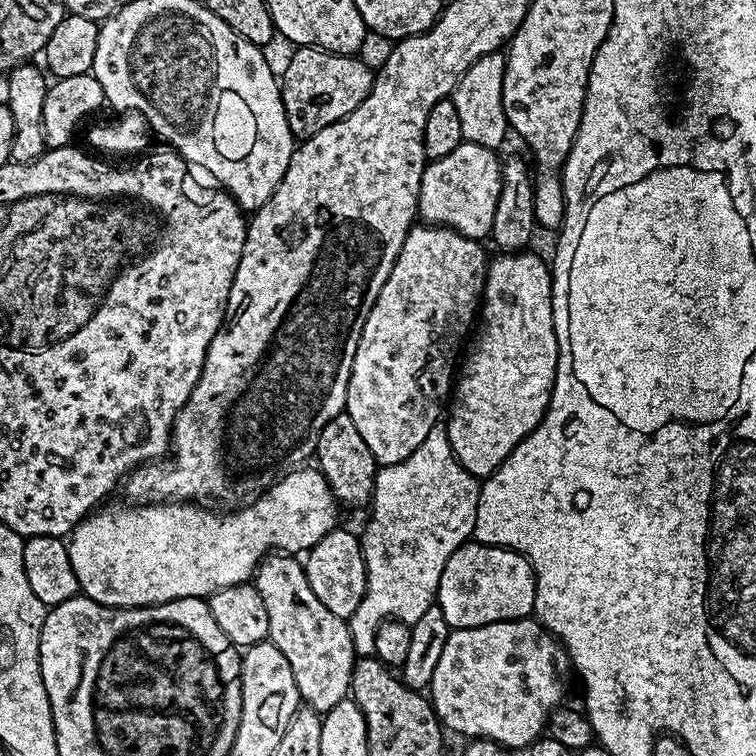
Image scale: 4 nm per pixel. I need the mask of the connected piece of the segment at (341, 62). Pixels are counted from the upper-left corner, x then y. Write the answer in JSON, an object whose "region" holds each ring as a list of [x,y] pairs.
{"region":[[[297,47],[280,80],[280,97],[293,137],[313,136],[318,130],[346,118],[346,114],[353,112],[368,97],[373,79],[373,69],[368,69],[356,56],[339,56],[321,48]]]}

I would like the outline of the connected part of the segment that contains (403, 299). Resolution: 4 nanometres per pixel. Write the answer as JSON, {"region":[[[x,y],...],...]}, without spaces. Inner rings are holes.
{"region":[[[425,223],[413,226],[406,234],[406,242],[402,242],[402,250],[394,262],[394,270],[390,270],[390,278],[386,278],[386,286],[382,286],[382,290],[378,294],[378,302],[374,302],[374,306],[366,318],[366,326],[362,326],[362,338],[358,338],[358,350],[354,350],[354,366],[350,370],[350,382],[344,403],[344,411],[350,418],[354,418],[354,426],[358,426],[358,434],[362,434],[362,442],[366,442],[366,446],[370,446],[370,454],[374,454],[377,465],[397,464],[410,458],[410,454],[414,454],[414,450],[418,450],[418,446],[422,446],[426,434],[430,434],[430,430],[438,423],[445,411],[446,401],[454,388],[454,369],[457,367],[458,357],[461,355],[460,343],[463,342],[464,335],[468,332],[468,323],[471,320],[473,323],[477,319],[480,301],[484,294],[484,283],[490,263],[490,256],[484,253],[484,246],[481,241],[466,238],[452,228],[441,228]]]}

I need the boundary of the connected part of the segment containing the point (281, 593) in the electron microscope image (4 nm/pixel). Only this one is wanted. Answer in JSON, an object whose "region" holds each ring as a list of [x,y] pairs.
{"region":[[[269,554],[256,569],[254,583],[258,594],[262,594],[266,618],[270,618],[268,639],[286,654],[301,701],[323,714],[338,706],[338,702],[349,699],[352,671],[358,659],[352,631],[345,617],[330,614],[318,602],[318,594],[310,590],[303,563],[292,554]]]}

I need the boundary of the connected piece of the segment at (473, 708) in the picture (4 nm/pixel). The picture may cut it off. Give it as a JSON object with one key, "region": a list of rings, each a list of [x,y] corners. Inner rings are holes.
{"region":[[[535,618],[503,620],[477,628],[449,631],[446,647],[442,649],[430,685],[432,709],[449,733],[457,732],[460,736],[477,740],[492,740],[505,750],[527,749],[529,744],[545,735],[548,715],[561,707],[564,684],[560,681],[560,668],[556,665],[559,656],[562,656],[562,652],[556,637]]]}

